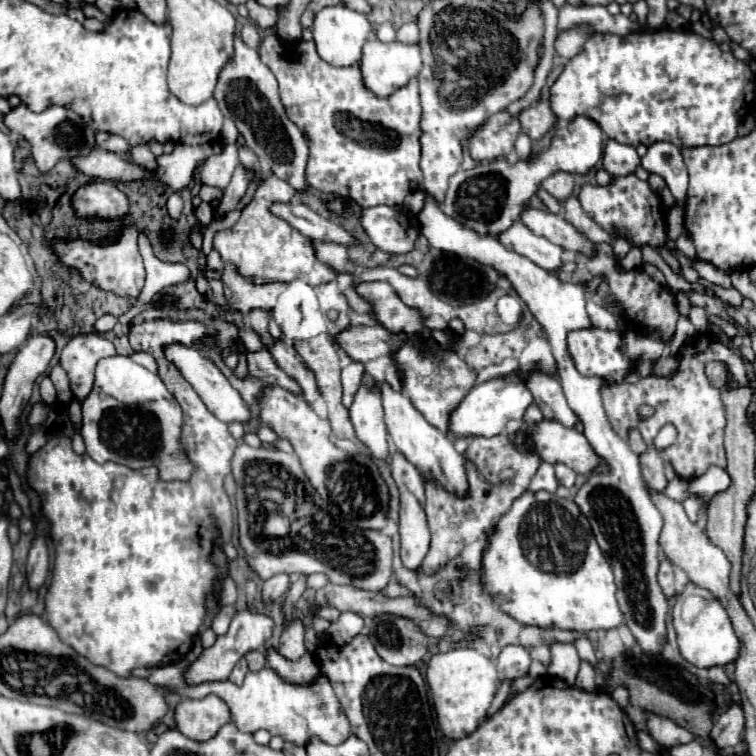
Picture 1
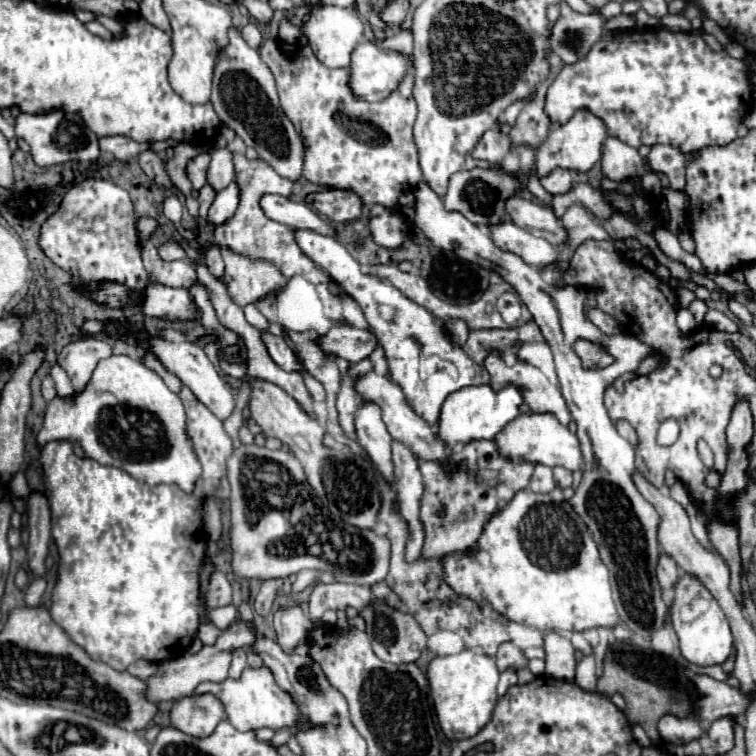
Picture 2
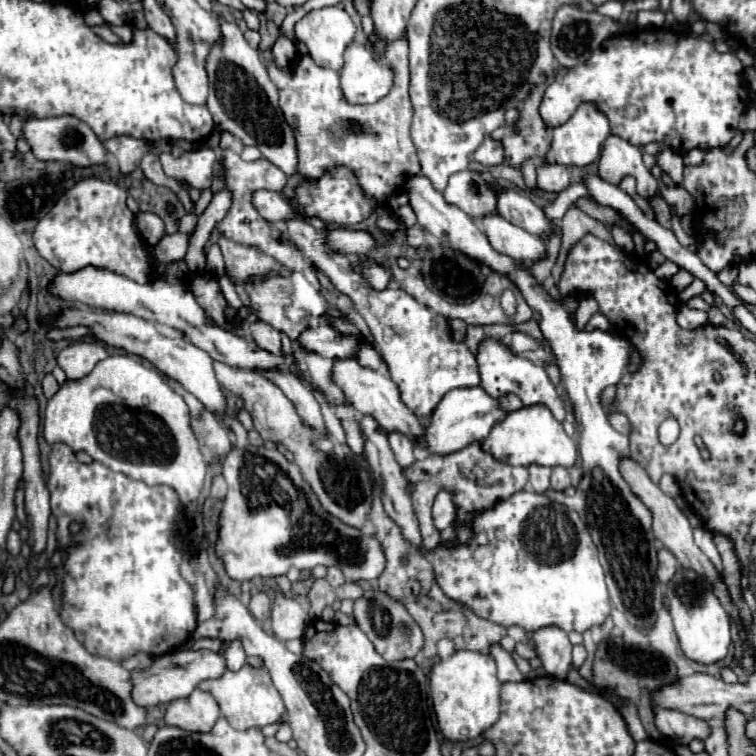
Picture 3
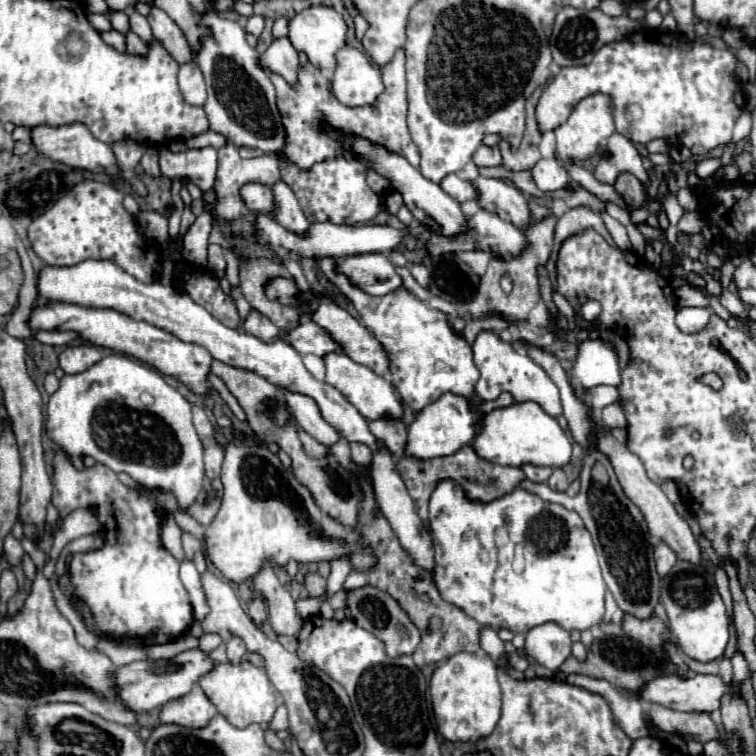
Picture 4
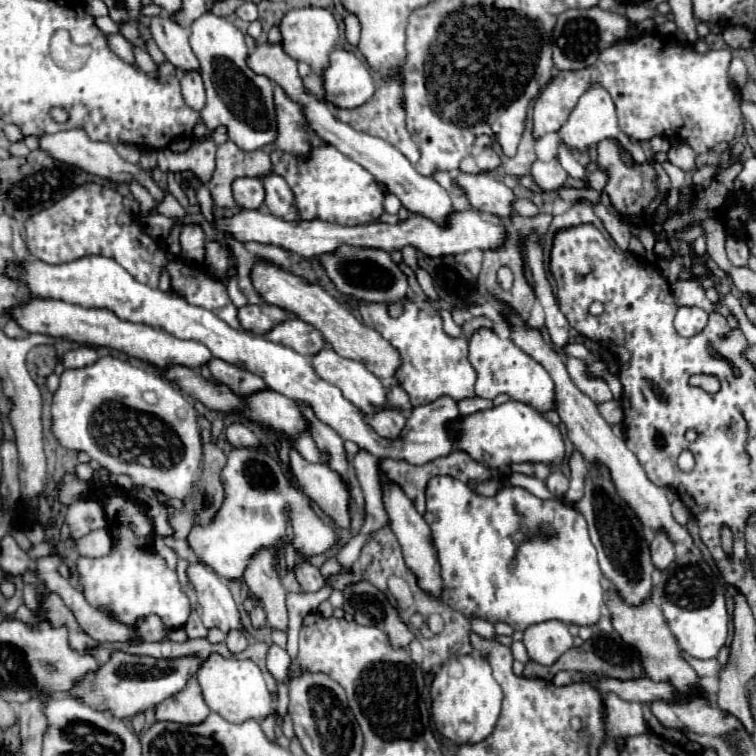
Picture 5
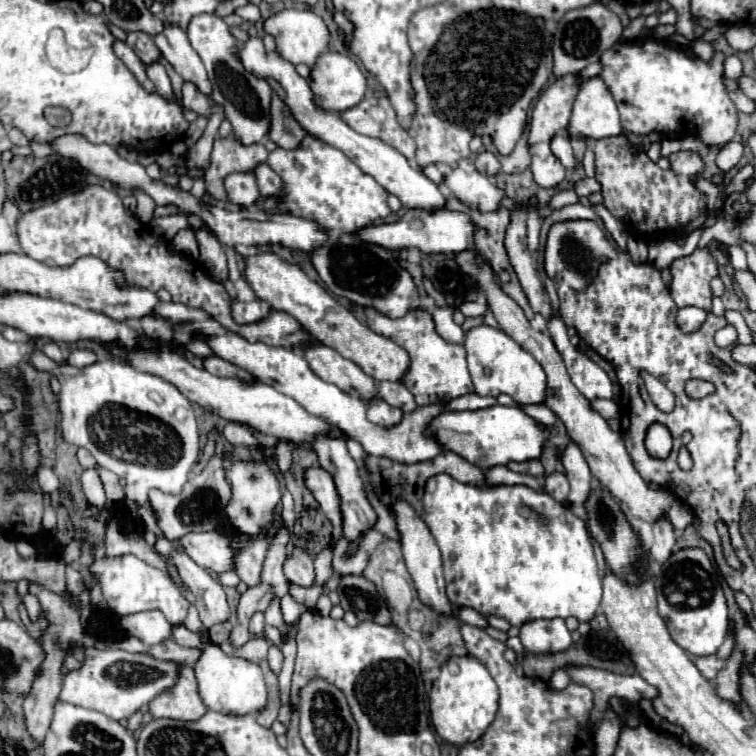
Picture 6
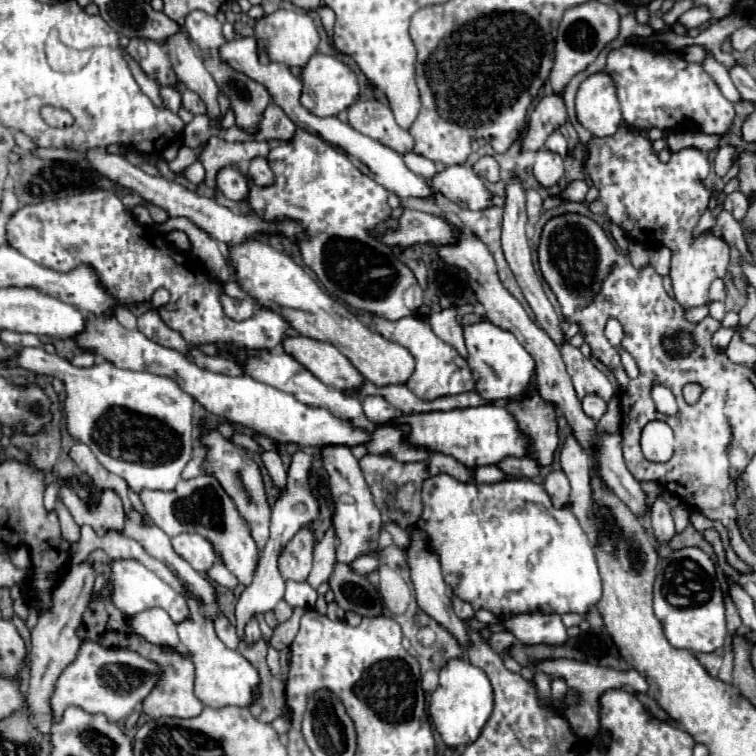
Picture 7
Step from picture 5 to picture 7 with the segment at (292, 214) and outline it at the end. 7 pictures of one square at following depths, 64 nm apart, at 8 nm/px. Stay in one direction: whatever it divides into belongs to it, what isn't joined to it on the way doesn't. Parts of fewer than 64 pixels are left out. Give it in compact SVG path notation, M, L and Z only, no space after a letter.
M260 156L250 160L248 174L252 176L252 180L254 180L258 186L270 186L270 184L274 182L274 172L270 170L266 158L260 158Z

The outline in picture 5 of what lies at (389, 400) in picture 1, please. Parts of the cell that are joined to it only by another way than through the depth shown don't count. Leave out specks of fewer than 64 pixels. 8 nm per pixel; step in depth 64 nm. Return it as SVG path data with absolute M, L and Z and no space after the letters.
M322 348L312 356L312 364L322 380L338 386L342 394L366 414L388 404L382 380L368 372L360 362L342 358L332 348Z

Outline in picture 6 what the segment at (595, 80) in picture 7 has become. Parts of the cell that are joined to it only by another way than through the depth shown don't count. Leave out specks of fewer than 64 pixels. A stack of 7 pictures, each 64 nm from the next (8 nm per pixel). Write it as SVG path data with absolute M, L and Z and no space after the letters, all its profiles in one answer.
M600 76L582 82L572 108L570 134L594 140L622 134L616 102Z

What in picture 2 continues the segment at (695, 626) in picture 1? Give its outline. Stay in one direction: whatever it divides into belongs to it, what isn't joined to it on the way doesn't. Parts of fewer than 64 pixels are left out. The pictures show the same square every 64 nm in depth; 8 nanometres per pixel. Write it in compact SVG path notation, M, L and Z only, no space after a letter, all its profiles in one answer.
M684 574L674 584L674 602L670 606L670 620L680 638L682 656L688 662L698 666L712 666L712 664L722 664L730 656L734 646L730 624L718 602L704 588L704 584L700 584L700 580Z

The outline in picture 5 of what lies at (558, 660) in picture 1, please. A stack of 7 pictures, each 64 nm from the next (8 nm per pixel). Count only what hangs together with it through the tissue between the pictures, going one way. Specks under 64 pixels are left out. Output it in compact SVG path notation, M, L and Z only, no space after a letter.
M546 620L524 630L524 646L534 662L548 666L572 648L572 636L564 622Z

